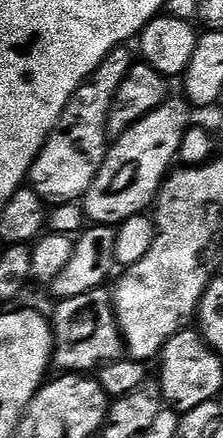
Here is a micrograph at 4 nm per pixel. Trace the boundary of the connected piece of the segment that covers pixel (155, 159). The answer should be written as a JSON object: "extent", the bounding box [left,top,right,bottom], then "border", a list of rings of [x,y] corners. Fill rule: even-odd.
{"extent":[83,100,191,226],"border":[[[184,100],[164,101],[108,146],[103,167],[83,198],[86,218],[94,226],[122,225],[127,219],[142,216],[148,210],[145,208],[158,200],[165,179],[174,168],[173,160],[178,160],[185,133],[191,128],[189,113],[190,106]]]}

